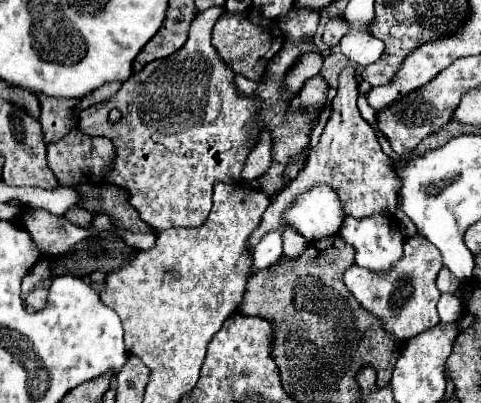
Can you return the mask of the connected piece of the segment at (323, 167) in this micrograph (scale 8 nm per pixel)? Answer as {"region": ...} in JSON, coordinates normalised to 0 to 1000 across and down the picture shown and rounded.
{"region":[[[719,166],[707,181],[703,236],[690,251],[694,275],[674,315],[665,355],[644,375],[640,404],[620,429],[620,439],[549,524],[541,558],[516,588],[520,628],[528,623],[528,613],[541,603],[541,593],[553,578],[586,563],[590,524],[615,499],[615,489],[628,484],[632,474],[665,459],[665,454],[686,459],[703,479],[703,489],[711,494],[711,519],[719,533],[753,543],[753,538],[769,538],[782,529],[786,533],[815,533],[823,524],[832,444],[823,439],[823,424],[819,424],[819,395],[794,375],[790,355],[782,350],[778,315],[753,295],[753,285],[740,266],[740,246],[744,246],[744,216],[740,216],[740,196],[736,196],[736,166]]]}

